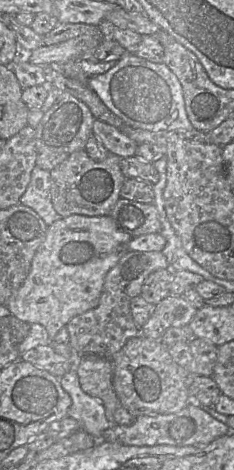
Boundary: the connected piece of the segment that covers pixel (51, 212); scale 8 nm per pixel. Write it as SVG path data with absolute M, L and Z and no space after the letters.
M37 166L32 171L31 180L20 198L20 204L33 209L47 226L62 219L52 204L50 171Z

